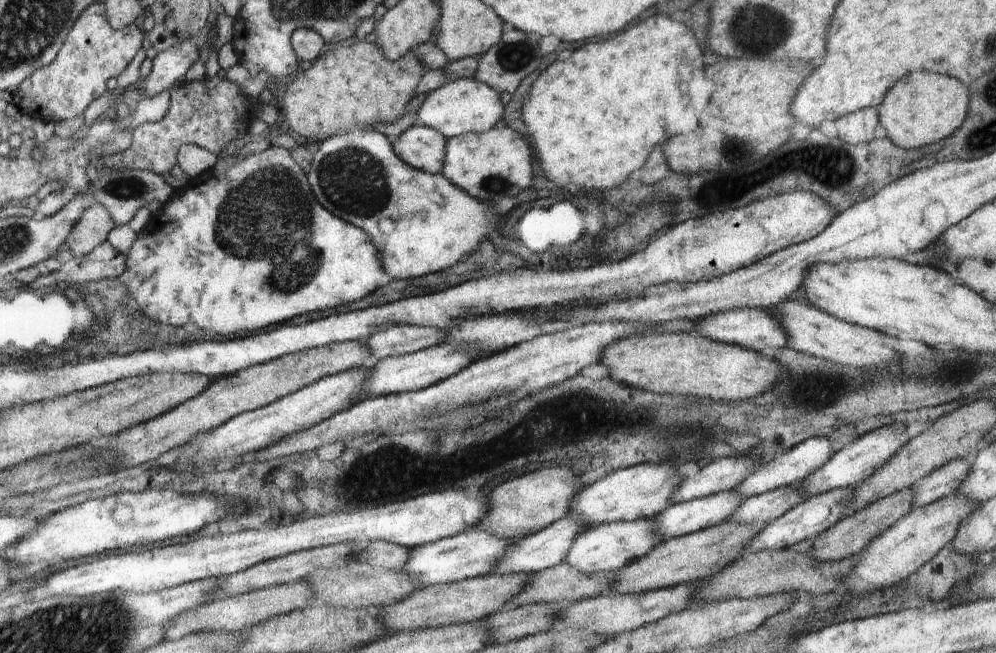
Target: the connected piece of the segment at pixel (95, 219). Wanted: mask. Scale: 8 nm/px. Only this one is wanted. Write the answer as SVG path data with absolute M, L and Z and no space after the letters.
M96 200L82 212L74 222L66 243L75 257L92 252L98 244L107 240L108 233L114 229L110 212Z

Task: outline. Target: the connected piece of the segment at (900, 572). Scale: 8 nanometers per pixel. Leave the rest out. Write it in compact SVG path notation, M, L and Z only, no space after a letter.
M958 492L930 504L914 507L858 554L859 562L847 579L845 589L861 595L901 582L928 562L941 548L952 544L957 535L957 528L977 506L976 501Z

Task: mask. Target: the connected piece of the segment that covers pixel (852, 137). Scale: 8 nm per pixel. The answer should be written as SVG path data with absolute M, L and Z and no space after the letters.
M874 107L863 108L835 120L838 137L851 145L861 145L874 139L879 112Z

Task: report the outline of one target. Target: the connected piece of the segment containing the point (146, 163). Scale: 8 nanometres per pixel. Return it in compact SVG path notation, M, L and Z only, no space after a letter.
M218 75L182 84L172 90L168 114L160 122L146 122L133 129L130 148L120 154L102 156L102 166L110 169L110 174L132 169L168 174L177 164L181 147L186 144L200 146L220 156L230 146L241 143L250 123L249 105L235 83Z

